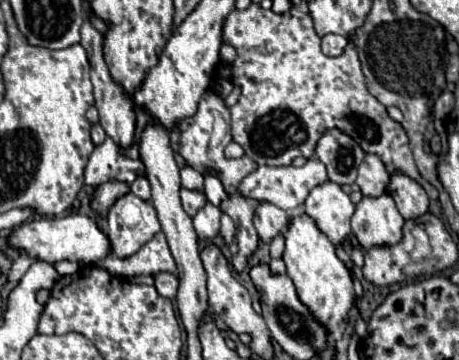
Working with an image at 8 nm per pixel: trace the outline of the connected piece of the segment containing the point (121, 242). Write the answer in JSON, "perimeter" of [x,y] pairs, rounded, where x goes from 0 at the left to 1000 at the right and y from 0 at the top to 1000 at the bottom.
{"perimeter":[[[298,542],[259,547],[233,586],[233,653],[246,708],[281,714],[351,642],[342,586],[329,558]]]}

